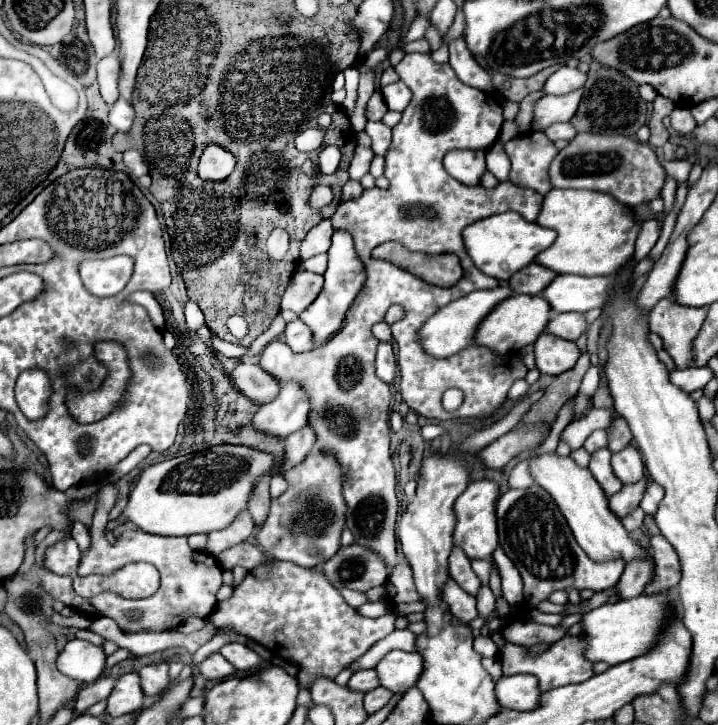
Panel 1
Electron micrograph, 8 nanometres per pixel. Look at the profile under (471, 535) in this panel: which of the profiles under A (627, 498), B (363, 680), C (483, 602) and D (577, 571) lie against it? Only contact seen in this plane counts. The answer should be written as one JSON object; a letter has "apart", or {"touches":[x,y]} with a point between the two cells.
{"A":"apart","B":"apart","C":"apart","D":{"touches":[496,521]}}

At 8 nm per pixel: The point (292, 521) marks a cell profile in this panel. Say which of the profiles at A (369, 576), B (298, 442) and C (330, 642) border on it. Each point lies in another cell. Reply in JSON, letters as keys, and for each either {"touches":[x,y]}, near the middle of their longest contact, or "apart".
{"A":{"touches":[332,556]},"B":{"touches":[299,463]},"C":{"touches":[291,562]}}

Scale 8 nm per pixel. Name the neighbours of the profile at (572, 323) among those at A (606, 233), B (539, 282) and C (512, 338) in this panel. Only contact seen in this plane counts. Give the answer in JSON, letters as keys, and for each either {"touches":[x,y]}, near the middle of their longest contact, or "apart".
{"A":"apart","B":"apart","C":{"touches":[548,322]}}

